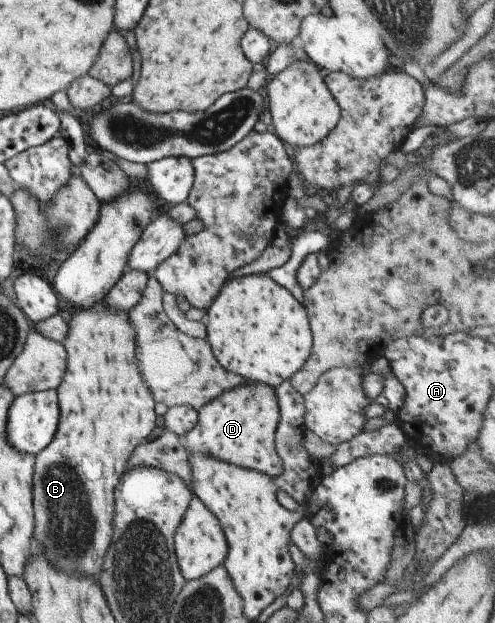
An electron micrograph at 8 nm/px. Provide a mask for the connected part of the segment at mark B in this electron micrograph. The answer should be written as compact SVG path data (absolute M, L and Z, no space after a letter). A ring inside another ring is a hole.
M103 301L69 311L72 314L65 317L67 330L61 342L66 352L66 369L56 388L58 425L52 441L35 455L33 465L32 538L35 544L44 548L49 562L64 573L95 574L112 535L113 489L127 470L125 463L130 452L145 441L155 426L155 404L136 365L136 330L130 323L128 311L108 309Z

